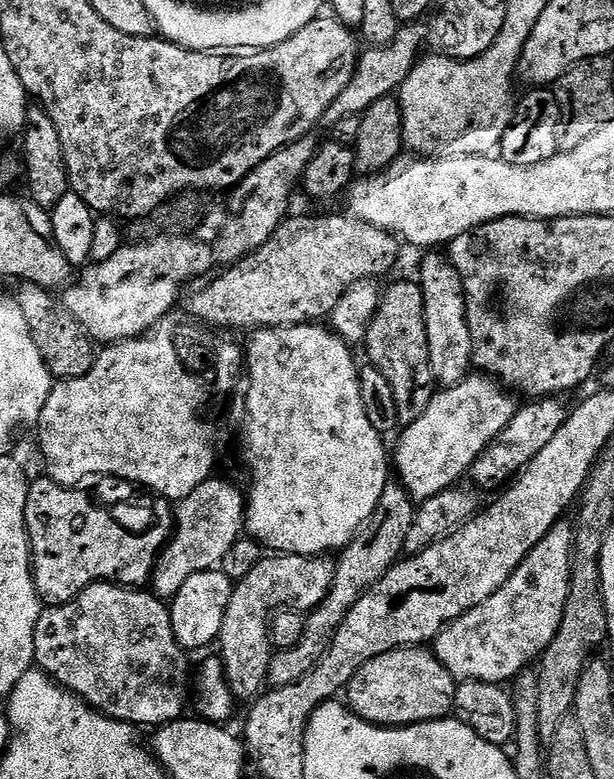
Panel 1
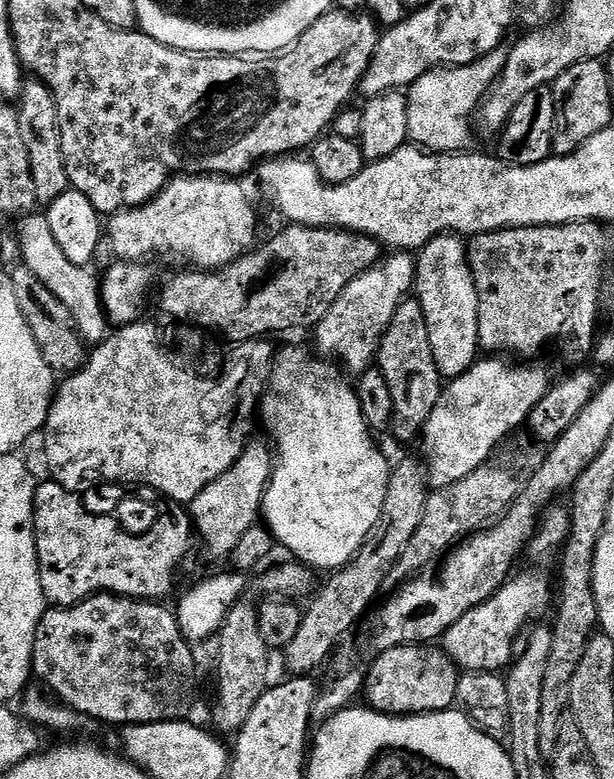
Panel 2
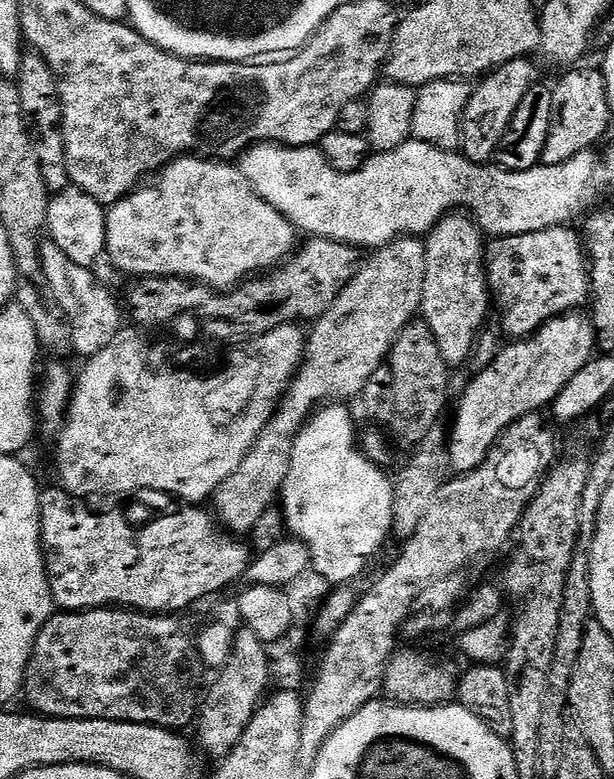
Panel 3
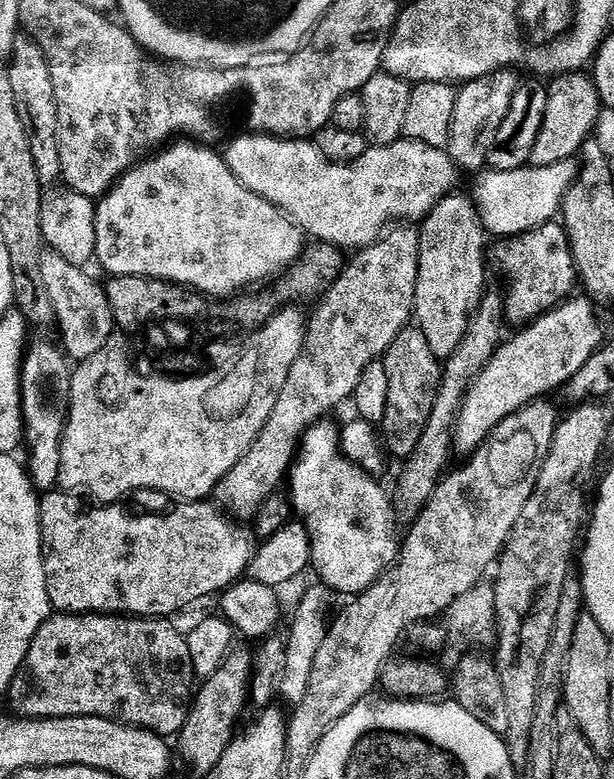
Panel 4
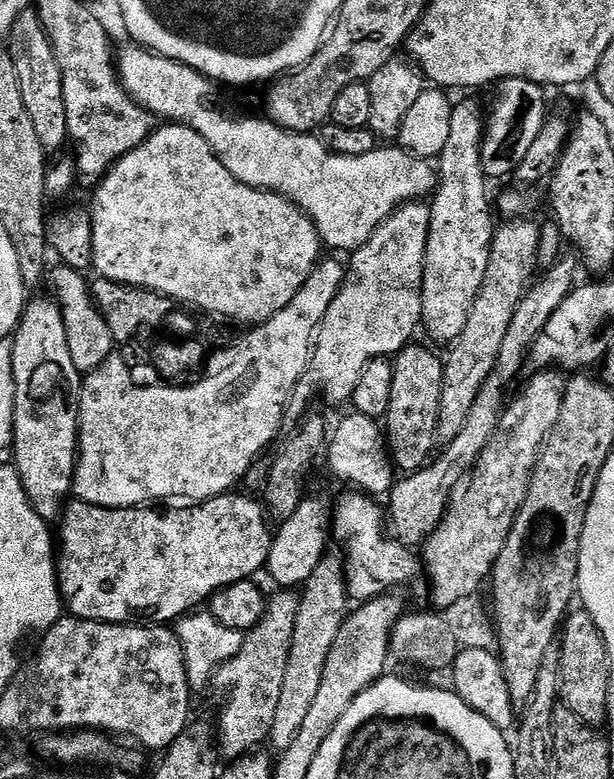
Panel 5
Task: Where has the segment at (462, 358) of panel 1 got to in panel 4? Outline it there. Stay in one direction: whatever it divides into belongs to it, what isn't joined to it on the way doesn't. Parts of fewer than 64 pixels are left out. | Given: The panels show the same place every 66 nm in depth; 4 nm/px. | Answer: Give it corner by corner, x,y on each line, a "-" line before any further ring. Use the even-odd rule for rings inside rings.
449,194
436,203
435,208
424,217
420,228
420,269
416,283
416,306
414,320
422,334
426,334
426,342
430,342
430,350
440,361
448,359
454,350
458,350
458,342
466,334
472,317
476,315
480,301
486,295
484,288
484,247
490,241
489,233
484,227
484,217
480,215
477,201
468,196

